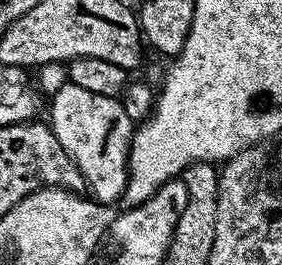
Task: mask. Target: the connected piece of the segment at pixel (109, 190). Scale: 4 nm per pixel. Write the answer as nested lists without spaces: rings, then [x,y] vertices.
[[[68,81],[52,96],[51,102],[51,130],[60,140],[61,147],[76,163],[86,181],[87,189],[97,201],[117,203],[128,181],[130,139],[136,129],[128,112],[124,112],[121,101],[85,91],[80,85]]]

